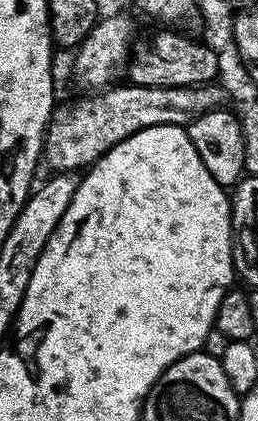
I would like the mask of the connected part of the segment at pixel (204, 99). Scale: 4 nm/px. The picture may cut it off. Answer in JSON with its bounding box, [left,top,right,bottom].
[41,83,227,173]

